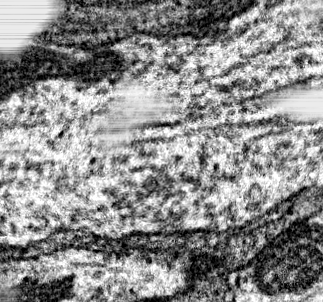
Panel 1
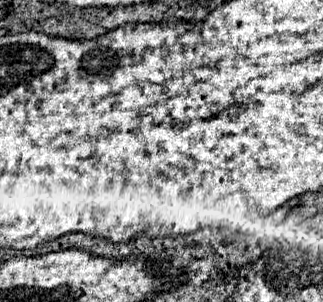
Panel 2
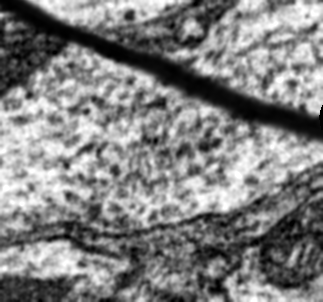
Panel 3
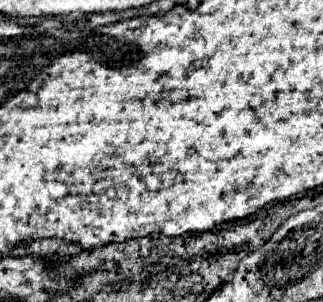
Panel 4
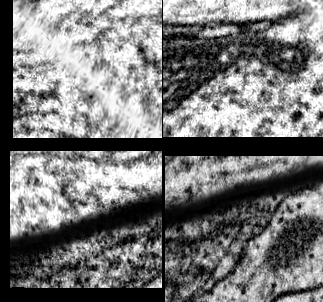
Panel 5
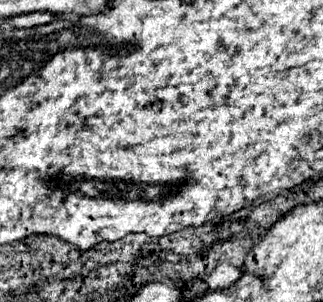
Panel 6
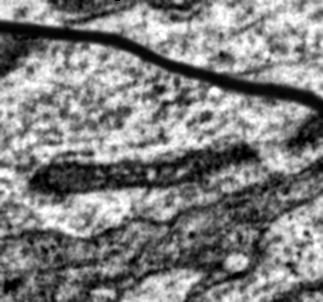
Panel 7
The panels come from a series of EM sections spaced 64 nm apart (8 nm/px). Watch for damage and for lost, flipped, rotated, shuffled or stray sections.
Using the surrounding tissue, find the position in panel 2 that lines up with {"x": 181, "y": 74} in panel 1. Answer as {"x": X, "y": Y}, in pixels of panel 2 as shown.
{"x": 173, "y": 72}

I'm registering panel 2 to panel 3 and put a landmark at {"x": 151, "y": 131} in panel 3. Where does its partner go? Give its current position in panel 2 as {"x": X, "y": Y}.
{"x": 134, "y": 153}

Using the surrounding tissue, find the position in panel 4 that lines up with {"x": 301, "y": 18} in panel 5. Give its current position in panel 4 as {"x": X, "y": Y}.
{"x": 137, "y": 17}

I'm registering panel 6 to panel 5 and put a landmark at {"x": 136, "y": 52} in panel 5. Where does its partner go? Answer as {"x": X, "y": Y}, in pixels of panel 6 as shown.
{"x": 288, "y": 58}

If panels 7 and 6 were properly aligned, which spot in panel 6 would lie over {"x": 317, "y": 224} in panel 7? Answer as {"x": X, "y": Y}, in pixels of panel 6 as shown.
{"x": 313, "y": 236}

